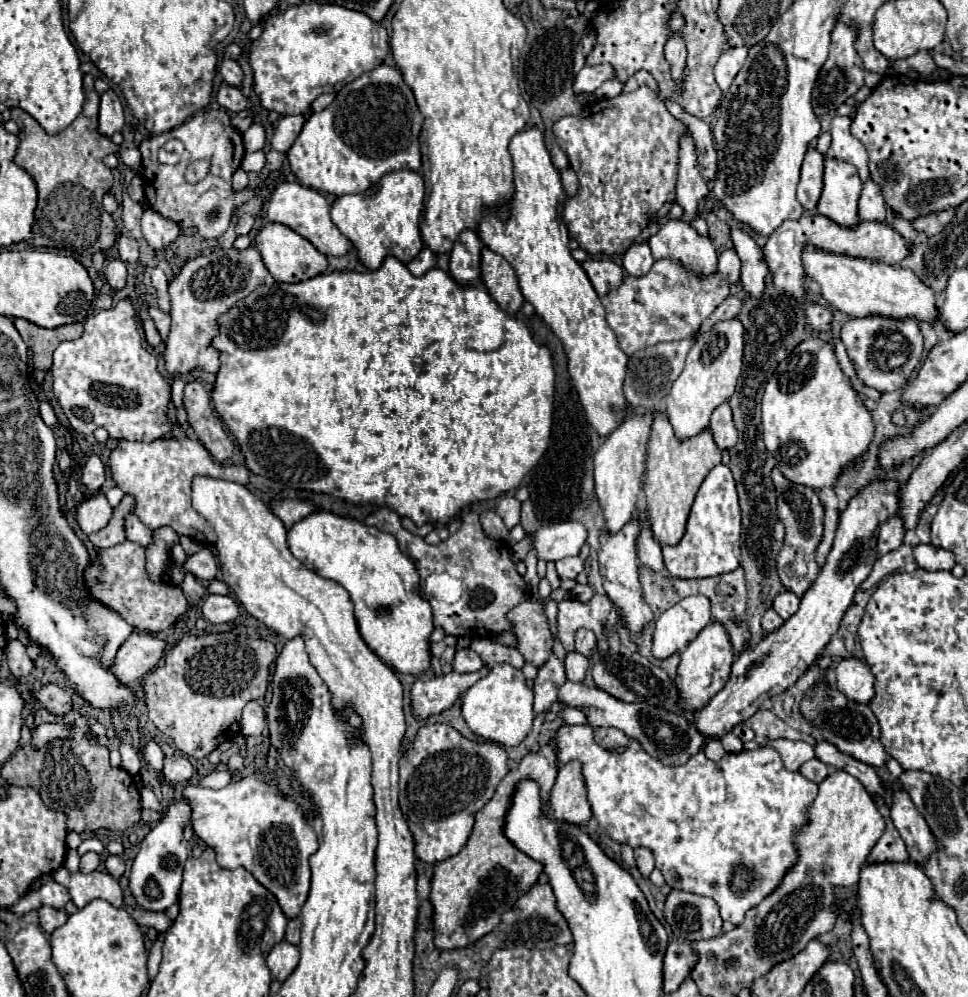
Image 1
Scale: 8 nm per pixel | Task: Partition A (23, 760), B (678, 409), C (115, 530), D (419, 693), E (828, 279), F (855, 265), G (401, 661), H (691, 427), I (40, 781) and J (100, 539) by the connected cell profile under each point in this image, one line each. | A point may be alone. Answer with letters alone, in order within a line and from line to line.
A I
B H
C J
D
E F
G

